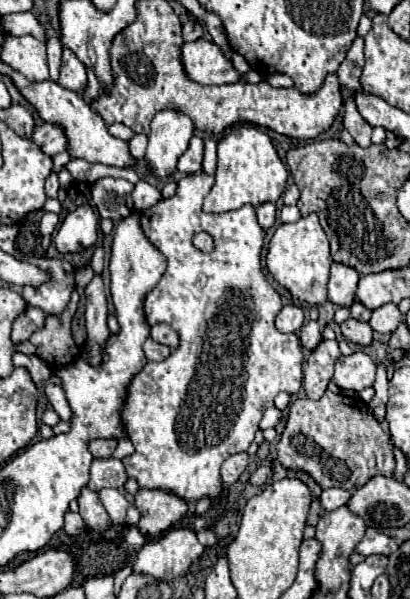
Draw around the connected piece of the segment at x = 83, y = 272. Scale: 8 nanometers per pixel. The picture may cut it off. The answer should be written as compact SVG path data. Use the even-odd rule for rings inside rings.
M85 265L85 267L79 267L77 271L75 271L75 281L77 281L77 285L79 287L87 287L89 285L89 281L93 279L93 269L89 267L89 265Z

